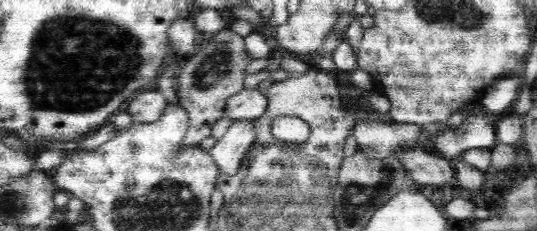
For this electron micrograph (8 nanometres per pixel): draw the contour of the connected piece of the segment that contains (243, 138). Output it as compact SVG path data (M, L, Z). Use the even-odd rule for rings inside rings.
M233 121L228 131L216 140L209 151L220 172L231 176L237 173L244 164L255 138L253 121Z

